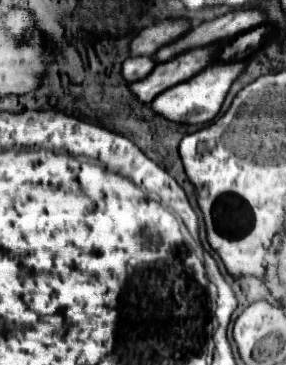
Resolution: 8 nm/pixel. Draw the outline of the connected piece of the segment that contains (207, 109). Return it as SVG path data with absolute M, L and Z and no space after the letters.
M240 60L234 64L210 64L184 84L176 84L176 88L168 88L158 98L154 98L152 108L160 116L174 120L174 122L186 122L186 124L204 124L210 122L222 108L222 102L230 90L230 86L240 78L240 74L246 70L248 60Z

